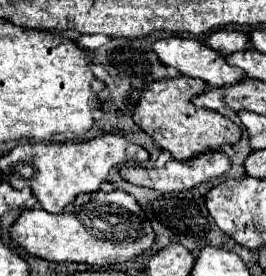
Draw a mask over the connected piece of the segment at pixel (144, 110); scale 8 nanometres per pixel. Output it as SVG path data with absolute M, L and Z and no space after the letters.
M177 76L177 78L163 78L151 82L139 96L131 118L139 124L139 128L149 134L163 150L167 150L177 160L189 160L195 154L217 150L223 144L235 144L241 138L241 128L233 124L229 118L221 116L219 112L197 108L191 104L191 98L201 94L207 84L199 78Z

